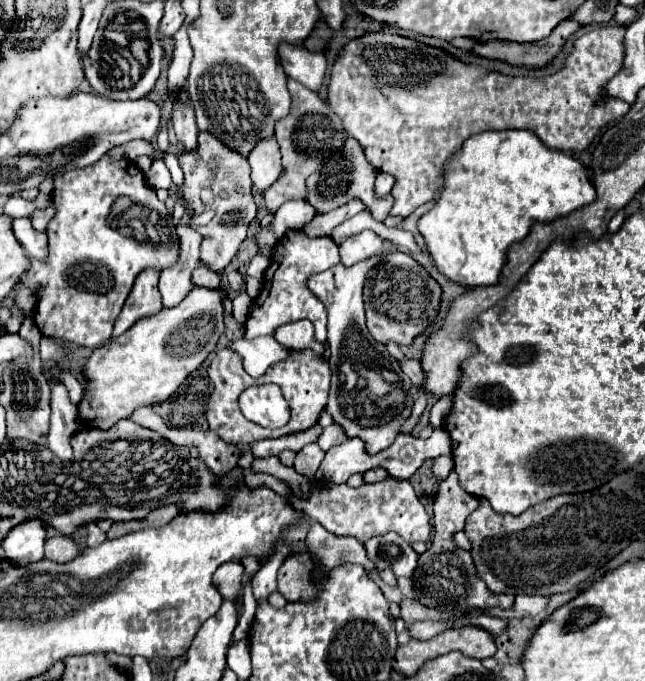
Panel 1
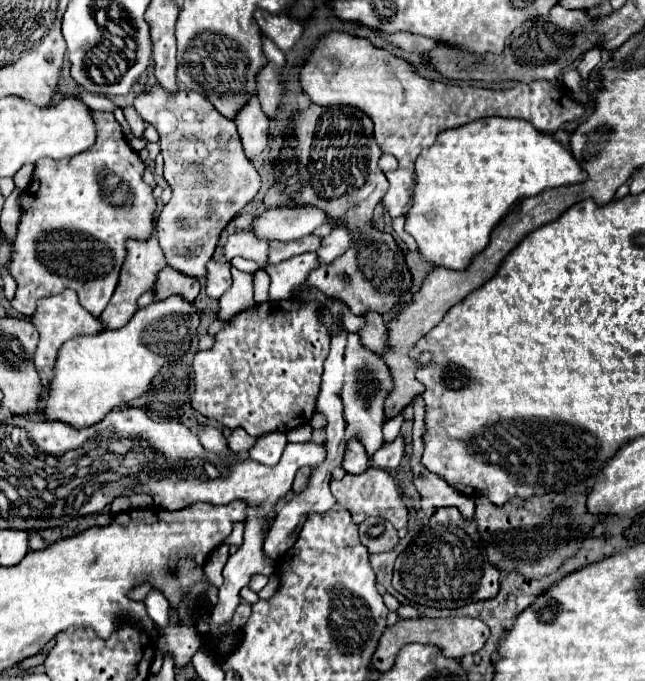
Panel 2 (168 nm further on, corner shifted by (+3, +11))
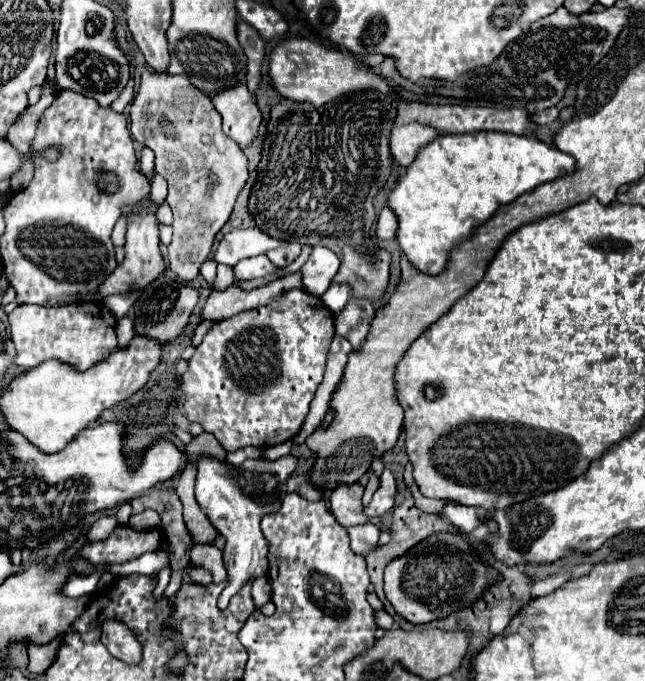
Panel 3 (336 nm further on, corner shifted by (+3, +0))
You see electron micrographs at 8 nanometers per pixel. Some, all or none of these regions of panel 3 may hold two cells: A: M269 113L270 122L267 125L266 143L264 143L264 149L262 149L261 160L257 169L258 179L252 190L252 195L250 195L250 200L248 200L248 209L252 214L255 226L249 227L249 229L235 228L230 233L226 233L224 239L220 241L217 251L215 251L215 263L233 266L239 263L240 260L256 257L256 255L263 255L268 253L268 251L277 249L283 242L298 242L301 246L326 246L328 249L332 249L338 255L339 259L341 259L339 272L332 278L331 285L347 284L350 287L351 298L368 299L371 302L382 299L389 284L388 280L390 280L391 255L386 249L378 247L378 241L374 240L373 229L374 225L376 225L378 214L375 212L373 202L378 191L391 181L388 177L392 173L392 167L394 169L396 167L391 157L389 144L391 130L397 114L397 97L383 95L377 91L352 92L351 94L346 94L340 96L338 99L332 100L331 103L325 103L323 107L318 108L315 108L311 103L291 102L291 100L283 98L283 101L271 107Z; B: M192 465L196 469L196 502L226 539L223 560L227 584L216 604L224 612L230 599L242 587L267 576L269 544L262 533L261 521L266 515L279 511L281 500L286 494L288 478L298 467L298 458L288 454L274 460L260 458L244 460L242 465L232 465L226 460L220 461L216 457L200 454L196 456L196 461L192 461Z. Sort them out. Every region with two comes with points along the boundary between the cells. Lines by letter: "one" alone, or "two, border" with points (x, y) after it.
A: two, border (255, 226), (272, 237), (283, 241)
B: one

